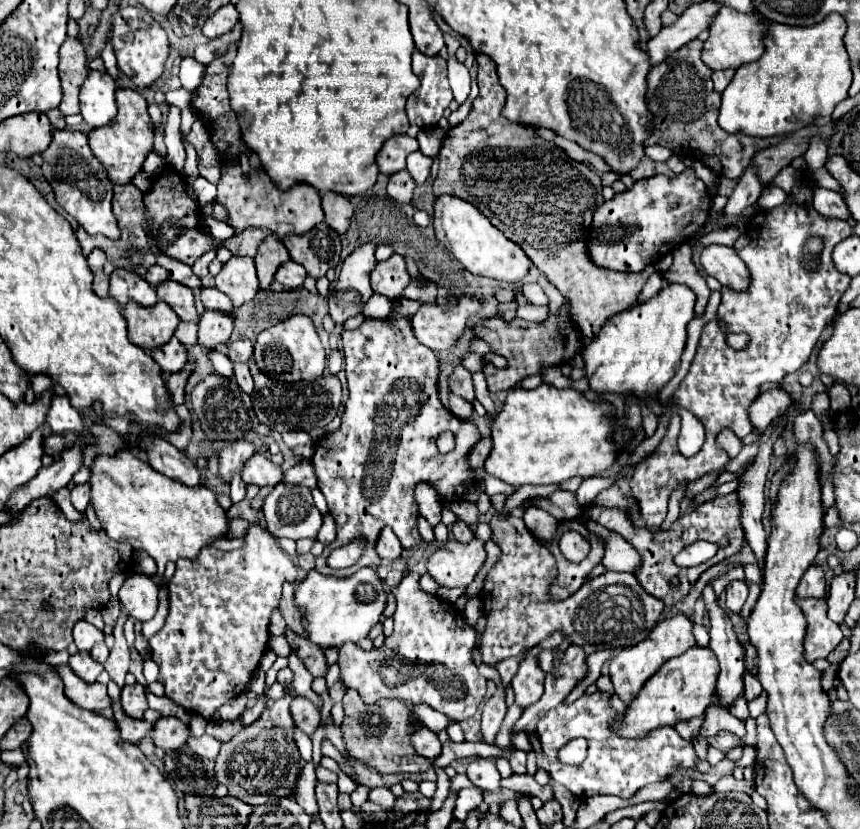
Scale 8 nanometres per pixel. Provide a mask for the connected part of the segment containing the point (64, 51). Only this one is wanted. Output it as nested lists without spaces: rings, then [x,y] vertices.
[[[67,36],[59,50],[59,78],[63,88],[63,100],[59,104],[61,114],[79,114],[79,88],[87,76],[85,48],[77,38]]]

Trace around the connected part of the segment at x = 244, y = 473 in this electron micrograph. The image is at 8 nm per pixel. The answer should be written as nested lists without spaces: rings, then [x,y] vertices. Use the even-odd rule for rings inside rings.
[[[253,454],[243,470],[241,470],[241,478],[245,484],[255,484],[255,486],[275,486],[281,482],[283,472],[279,466],[275,466],[267,456],[263,454]]]

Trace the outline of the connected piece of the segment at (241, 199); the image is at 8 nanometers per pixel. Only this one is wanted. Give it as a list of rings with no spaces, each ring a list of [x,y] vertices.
[[[239,162],[221,164],[221,180],[217,182],[217,204],[227,210],[227,224],[241,232],[245,228],[267,228],[277,238],[285,234],[305,234],[323,220],[321,196],[309,184],[293,184],[287,190],[279,190],[263,170],[251,168],[249,176],[243,174]]]

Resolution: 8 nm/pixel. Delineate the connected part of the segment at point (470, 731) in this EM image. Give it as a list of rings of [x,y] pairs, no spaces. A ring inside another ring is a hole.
[[[479,709],[473,717],[458,722],[467,742],[486,743],[481,734],[481,714]]]

